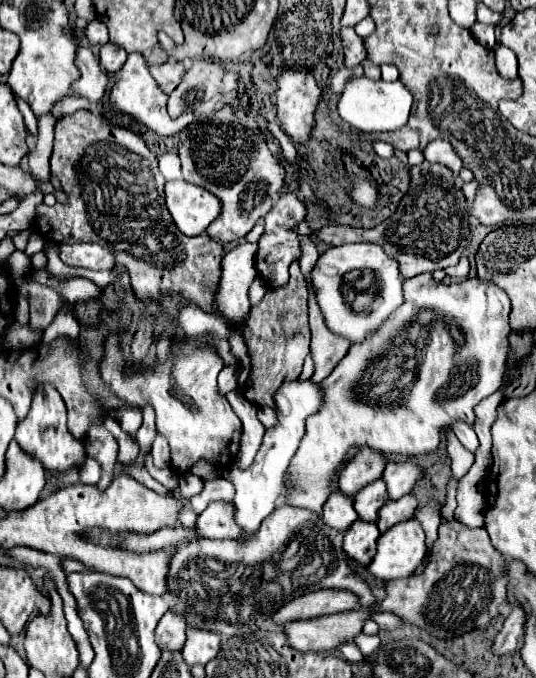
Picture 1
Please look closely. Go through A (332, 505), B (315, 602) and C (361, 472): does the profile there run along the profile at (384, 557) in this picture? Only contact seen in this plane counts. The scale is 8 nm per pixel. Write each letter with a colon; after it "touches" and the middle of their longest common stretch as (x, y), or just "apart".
A: apart
B: apart
C: apart

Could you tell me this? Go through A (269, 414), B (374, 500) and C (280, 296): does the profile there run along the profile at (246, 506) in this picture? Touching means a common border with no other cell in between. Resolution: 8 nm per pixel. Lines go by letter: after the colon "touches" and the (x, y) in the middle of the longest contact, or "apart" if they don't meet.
A: touches (277, 419)
B: apart
C: touches (279, 387)

